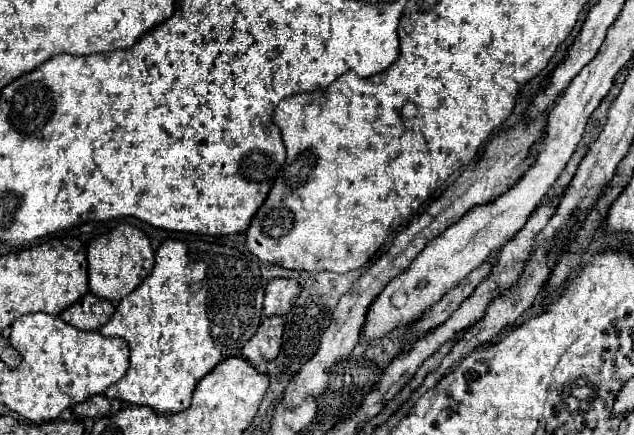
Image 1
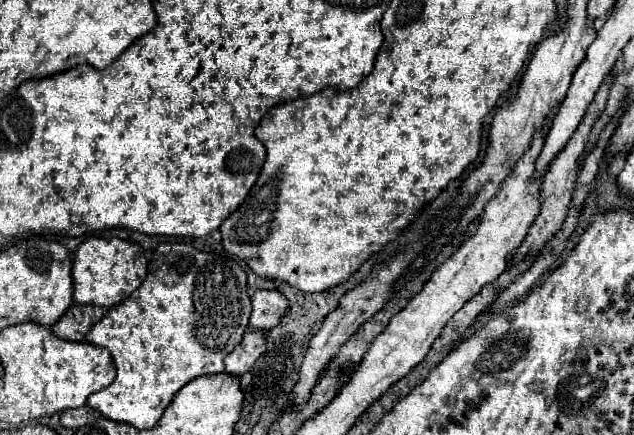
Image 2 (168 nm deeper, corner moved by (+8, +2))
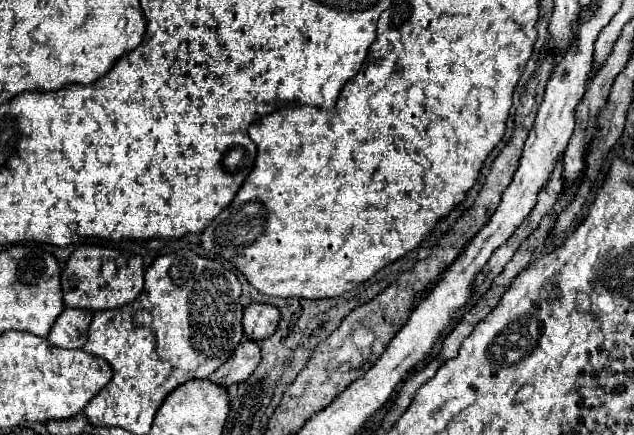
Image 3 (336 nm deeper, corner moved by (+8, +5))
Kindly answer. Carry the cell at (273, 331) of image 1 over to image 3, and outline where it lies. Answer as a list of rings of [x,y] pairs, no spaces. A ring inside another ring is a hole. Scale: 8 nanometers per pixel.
[[[244,337],[240,341],[240,345],[234,349],[234,353],[230,355],[230,359],[208,379],[218,385],[224,385],[224,387],[228,387],[232,383],[242,383],[248,379],[248,375],[252,375],[252,371],[258,367],[258,363],[260,363],[258,343]]]

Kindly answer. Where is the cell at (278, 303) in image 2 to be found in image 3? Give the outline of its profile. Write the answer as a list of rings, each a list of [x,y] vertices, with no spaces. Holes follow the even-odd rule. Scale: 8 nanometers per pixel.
[[[250,303],[244,309],[242,325],[244,325],[244,331],[246,331],[246,335],[250,339],[260,341],[260,339],[270,337],[276,331],[280,317],[282,317],[282,313],[274,305],[268,305],[268,303]]]

